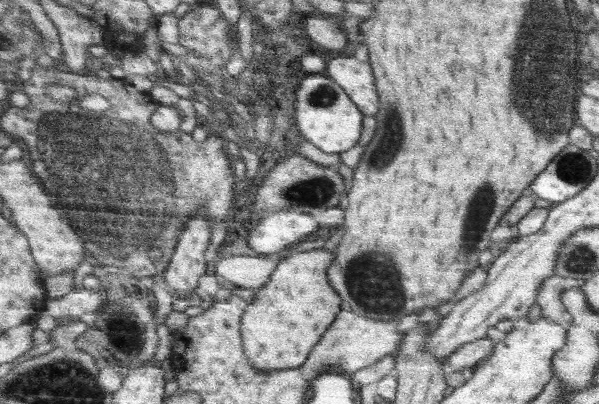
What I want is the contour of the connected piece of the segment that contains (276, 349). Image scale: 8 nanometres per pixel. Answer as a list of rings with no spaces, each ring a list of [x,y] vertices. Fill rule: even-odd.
[[[309,250],[299,252],[285,258],[277,264],[277,268],[271,273],[269,281],[249,299],[249,306],[242,314],[241,334],[242,344],[246,356],[251,365],[259,372],[271,372],[271,370],[290,370],[303,366],[311,353],[311,348],[317,346],[322,336],[331,328],[337,320],[341,296],[335,294],[335,288],[327,282],[327,268],[334,258],[325,250]]]

